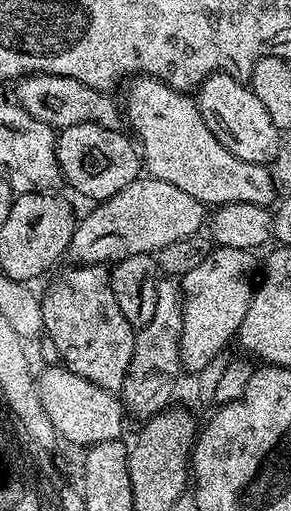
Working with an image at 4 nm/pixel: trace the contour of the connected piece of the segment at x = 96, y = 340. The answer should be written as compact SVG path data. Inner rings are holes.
M75 265L72 268L72 271L57 276L48 285L47 292L42 292L43 330L46 338L51 338L52 345L59 350L62 366L68 371L101 385L101 389L118 392L133 357L136 328L125 321L125 313L121 313L121 305L117 305L117 297L113 297L111 271L106 266Z

